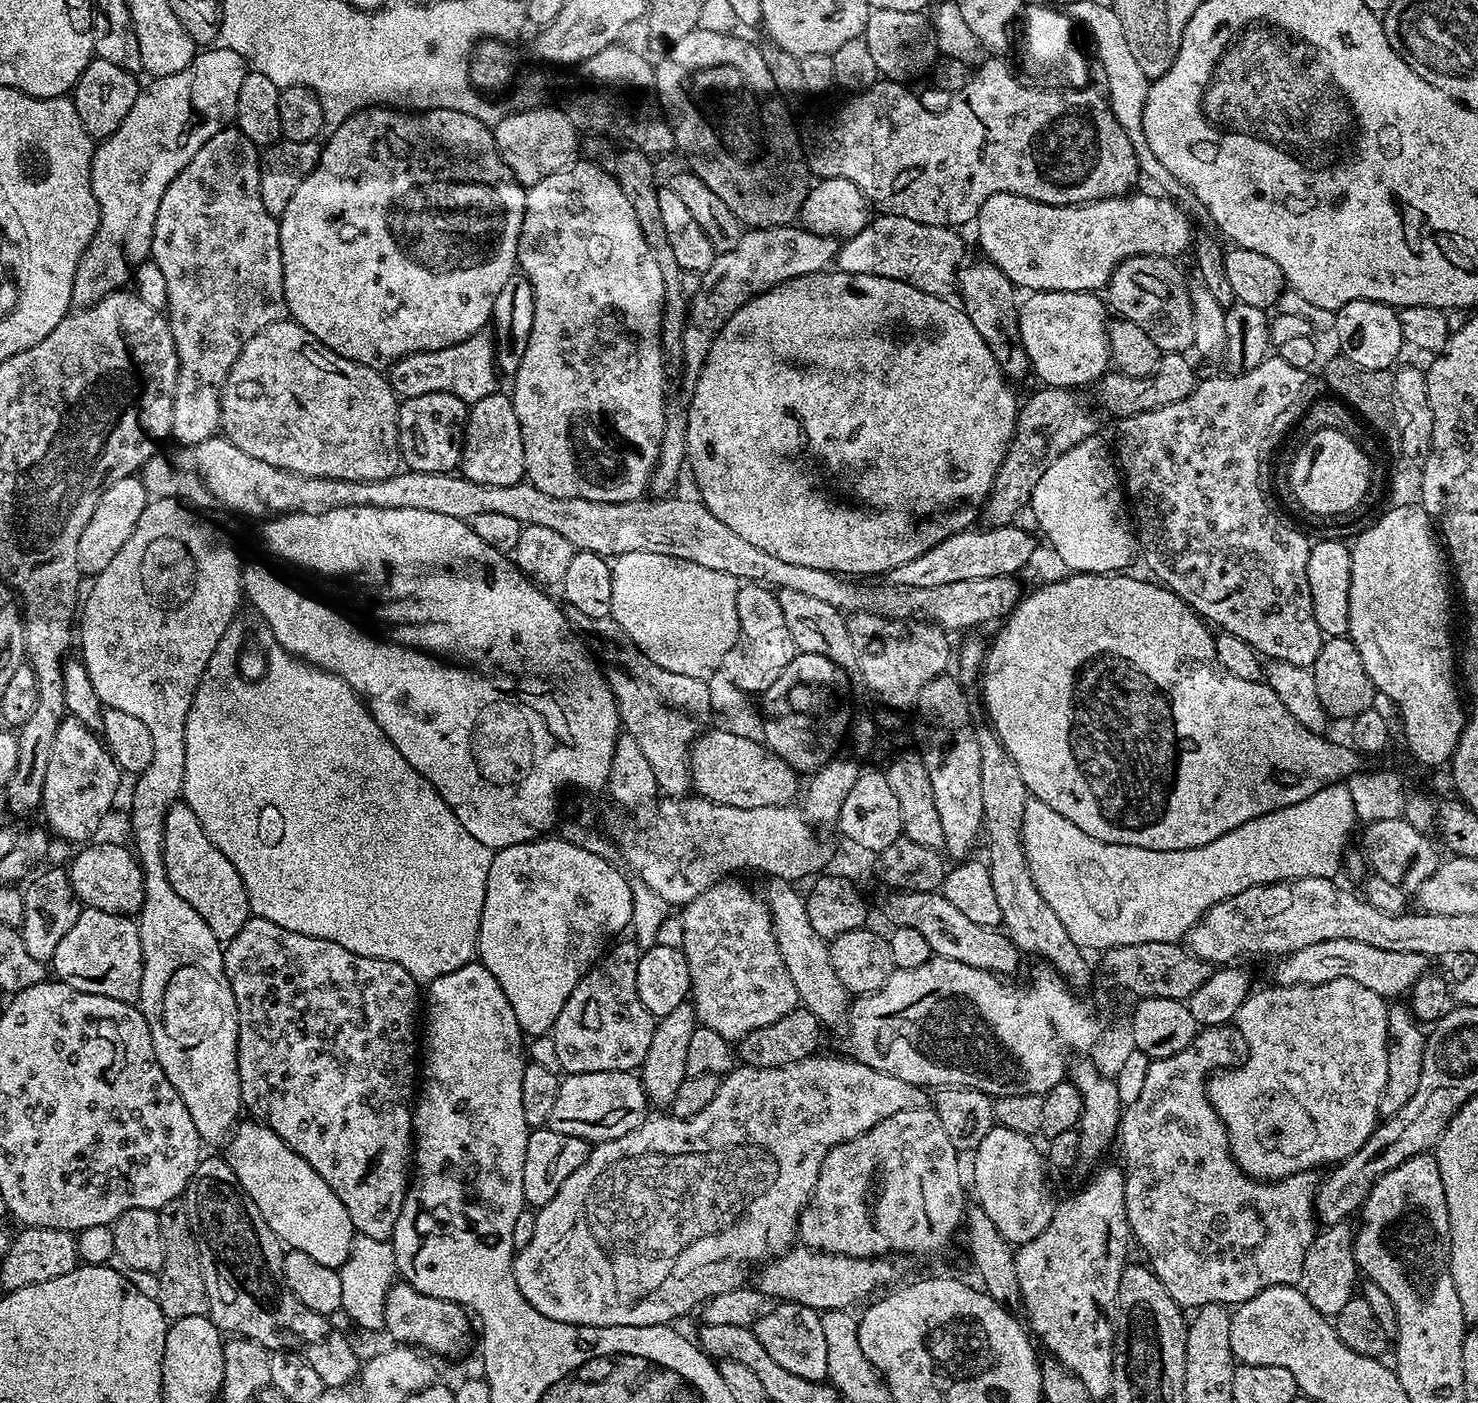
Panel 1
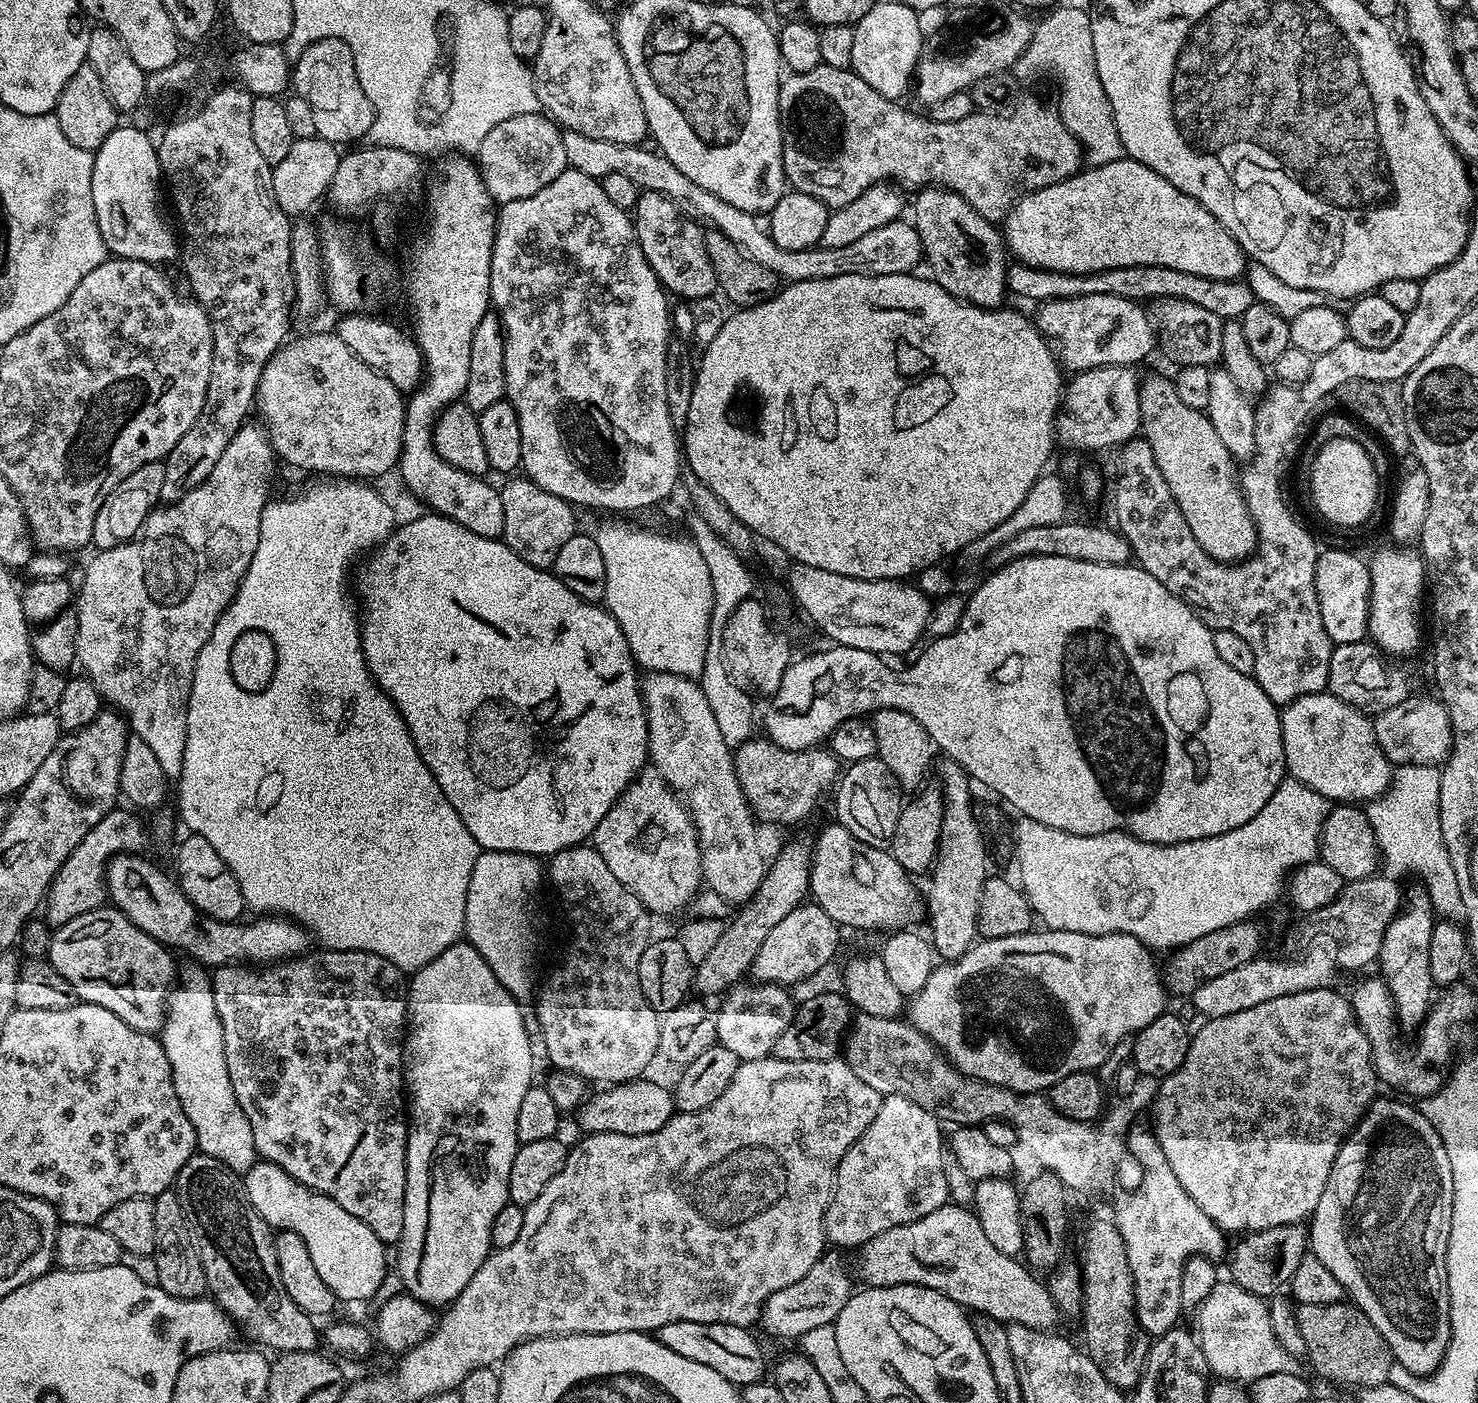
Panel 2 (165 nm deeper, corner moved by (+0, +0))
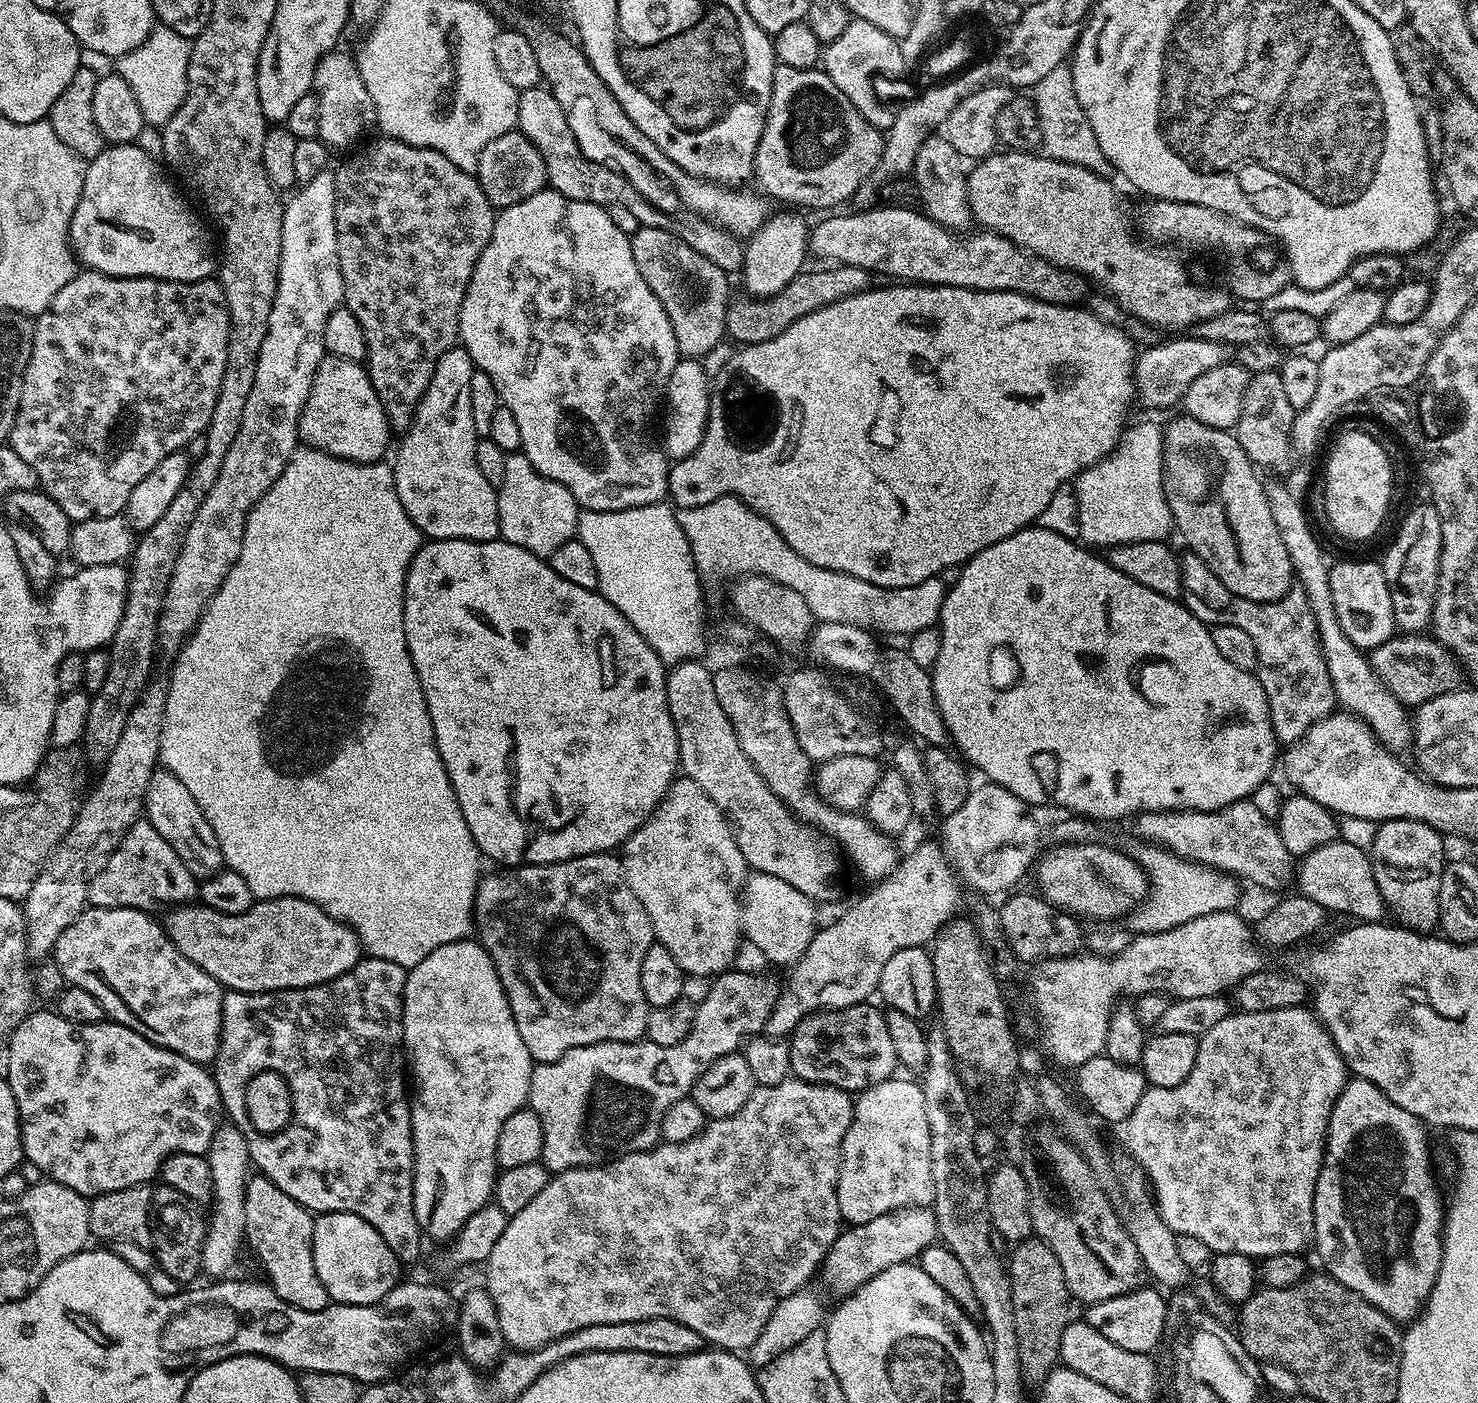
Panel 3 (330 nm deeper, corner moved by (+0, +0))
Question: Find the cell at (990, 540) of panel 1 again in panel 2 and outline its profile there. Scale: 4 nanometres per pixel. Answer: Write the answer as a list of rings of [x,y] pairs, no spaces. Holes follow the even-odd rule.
[[[1073,518],[1061,524],[1035,526],[1024,530],[1012,539],[1007,539],[994,553],[997,565],[1009,564],[1017,558],[1027,556],[1053,556],[1074,558],[1074,562],[1098,562],[1098,566],[1128,564],[1133,559],[1132,547],[1125,536],[1115,527],[1103,528],[1100,524],[1079,524]]]

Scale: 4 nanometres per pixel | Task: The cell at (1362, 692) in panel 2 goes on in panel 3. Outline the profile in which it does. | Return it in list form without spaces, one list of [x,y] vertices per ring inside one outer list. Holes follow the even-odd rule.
[[[1396,634],[1382,642],[1382,646],[1371,649],[1370,663],[1374,674],[1405,706],[1419,706],[1438,698],[1438,694],[1457,691],[1461,687],[1462,669],[1459,660],[1435,638],[1422,634]]]

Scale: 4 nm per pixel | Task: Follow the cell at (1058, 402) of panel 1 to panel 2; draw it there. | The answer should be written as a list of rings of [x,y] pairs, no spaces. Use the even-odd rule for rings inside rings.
[[[1104,365],[1077,371],[1071,377],[1073,380],[1067,381],[1060,410],[1056,414],[1057,441],[1061,445],[1064,443],[1068,450],[1080,453],[1115,449],[1133,439],[1141,431],[1141,377],[1136,376],[1136,371],[1135,367],[1126,365]]]

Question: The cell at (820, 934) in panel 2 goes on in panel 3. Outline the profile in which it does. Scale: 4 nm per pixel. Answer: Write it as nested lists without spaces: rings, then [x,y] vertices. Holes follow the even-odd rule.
[[[729,970],[715,977],[709,984],[712,985],[709,986],[708,993],[696,1004],[696,1017],[690,1034],[686,1034],[686,1038],[682,1038],[682,1042],[674,1042],[674,1046],[662,1046],[660,1048],[647,1038],[631,1040],[630,1042],[598,1042],[590,1046],[572,1048],[566,1054],[562,1054],[562,1058],[558,1058],[554,1062],[536,1064],[533,1067],[527,1107],[531,1108],[534,1114],[538,1114],[538,1118],[542,1122],[542,1154],[540,1160],[549,1173],[565,1172],[571,1168],[594,1168],[598,1164],[605,1163],[609,1158],[625,1156],[627,1152],[648,1152],[651,1148],[655,1148],[657,1144],[661,1143],[660,1127],[666,1110],[670,1110],[670,1106],[674,1106],[674,1102],[685,1099],[691,1093],[700,1075],[715,1060],[731,1052],[740,1052],[750,1038],[764,1032],[764,1023],[770,1018],[781,990],[781,985],[778,980],[776,984],[772,974],[753,974],[751,972]]]

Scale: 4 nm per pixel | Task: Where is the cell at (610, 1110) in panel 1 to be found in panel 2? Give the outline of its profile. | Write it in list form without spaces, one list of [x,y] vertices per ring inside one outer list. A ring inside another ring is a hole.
[[[649,1078],[631,1080],[628,1084],[614,1084],[589,1095],[575,1113],[576,1124],[581,1133],[617,1132],[618,1134],[651,1134],[654,1130],[662,1130],[666,1122],[677,1111],[673,1093],[668,1092],[660,1084]]]

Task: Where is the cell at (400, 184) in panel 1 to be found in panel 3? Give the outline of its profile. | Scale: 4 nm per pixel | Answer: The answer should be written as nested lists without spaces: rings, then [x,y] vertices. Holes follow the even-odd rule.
[[[453,346],[446,350],[438,358],[438,366],[434,366],[434,378],[430,378],[430,386],[426,390],[424,399],[416,407],[416,413],[412,424],[403,433],[400,440],[400,449],[396,452],[396,460],[391,461],[392,473],[394,474],[394,486],[398,490],[398,498],[406,510],[406,514],[418,526],[418,530],[433,540],[494,540],[500,536],[500,523],[498,522],[498,502],[496,501],[496,488],[486,482],[482,470],[478,470],[478,458],[476,457],[477,435],[474,430],[474,414],[470,414],[470,378],[474,371],[474,365],[470,354],[462,346]]]

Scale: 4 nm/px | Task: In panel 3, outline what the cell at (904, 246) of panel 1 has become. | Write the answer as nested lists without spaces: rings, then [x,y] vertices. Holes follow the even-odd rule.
[[[547,86],[526,88],[520,92],[518,98],[518,118],[516,128],[542,154],[546,162],[546,174],[551,191],[561,192],[566,198],[574,198],[578,202],[590,202],[607,206],[618,204],[626,206],[626,210],[634,213],[634,218],[642,226],[654,226],[662,230],[670,230],[686,246],[698,250],[714,266],[718,266],[725,274],[739,273],[744,266],[744,244],[737,237],[733,236],[727,228],[720,227],[711,219],[699,214],[683,214],[684,216],[672,217],[670,213],[655,208],[626,177],[596,160],[591,160],[586,153],[580,149],[576,136],[572,133],[572,124],[569,113],[558,106],[558,98],[554,98],[552,89]]]

